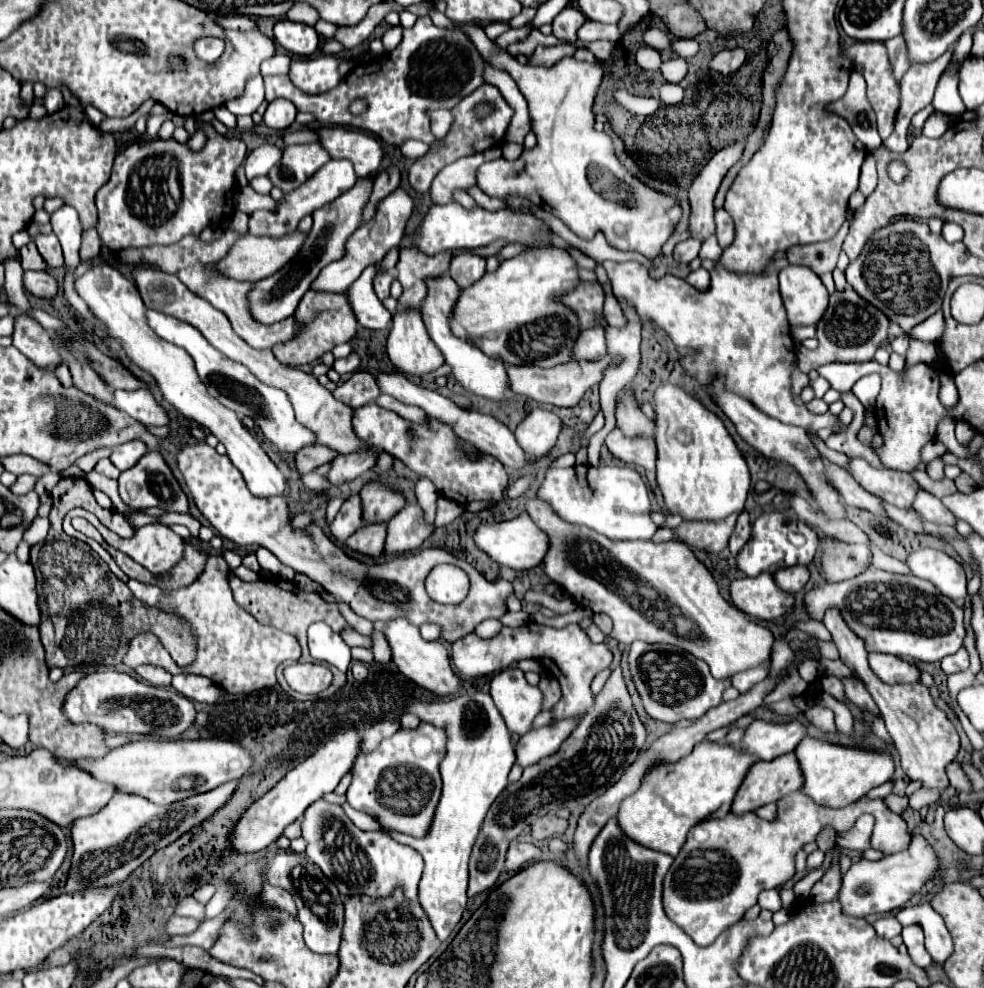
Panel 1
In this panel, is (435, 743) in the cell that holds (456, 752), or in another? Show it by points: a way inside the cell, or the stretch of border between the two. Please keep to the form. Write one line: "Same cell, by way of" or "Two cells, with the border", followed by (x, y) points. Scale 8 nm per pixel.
Two cells, with the border (429, 827), (433, 821), (433, 816), (442, 794), (440, 763), (446, 754), (446, 732), (442, 728), (429, 724), (429, 722), (422, 721)

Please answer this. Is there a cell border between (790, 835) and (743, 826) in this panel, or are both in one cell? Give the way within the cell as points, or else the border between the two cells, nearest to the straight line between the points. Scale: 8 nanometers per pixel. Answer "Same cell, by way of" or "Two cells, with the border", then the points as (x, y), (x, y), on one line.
Same cell, by way of (758, 841)

